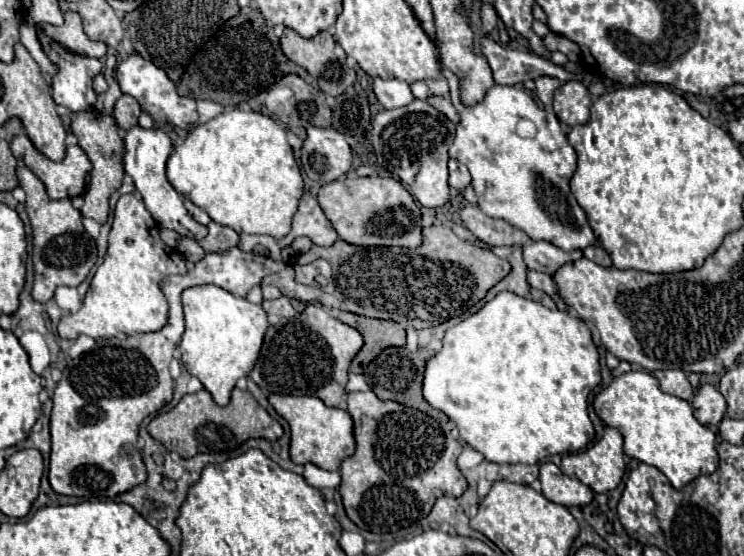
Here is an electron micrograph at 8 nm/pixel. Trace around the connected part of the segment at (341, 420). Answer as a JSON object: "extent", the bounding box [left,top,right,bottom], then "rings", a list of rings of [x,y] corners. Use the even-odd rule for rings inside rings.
{"extent":[269,395,355,471],"rings":[[[271,395],[269,403],[291,427],[291,459],[293,463],[313,463],[325,471],[337,471],[345,457],[355,453],[353,419],[347,411],[327,407],[319,397],[293,397],[293,395]]]}

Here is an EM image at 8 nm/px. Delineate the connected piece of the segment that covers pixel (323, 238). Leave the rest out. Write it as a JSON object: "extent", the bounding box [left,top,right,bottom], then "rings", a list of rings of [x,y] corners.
{"extent":[283,195,339,247],"rings":[[[303,195],[299,201],[299,209],[293,217],[293,227],[289,235],[283,239],[285,245],[291,245],[293,239],[297,237],[309,237],[315,245],[329,247],[333,245],[339,237],[333,225],[329,225],[329,219],[325,217],[323,209],[319,207],[317,199],[313,195]]]}

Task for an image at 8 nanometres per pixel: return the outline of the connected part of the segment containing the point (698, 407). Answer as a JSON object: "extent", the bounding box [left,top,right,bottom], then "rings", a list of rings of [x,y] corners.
{"extent":[691,385,727,427],"rings":[[[701,385],[699,391],[695,393],[691,405],[693,405],[695,419],[707,427],[719,425],[721,419],[725,417],[725,411],[727,411],[725,397],[713,385]]]}

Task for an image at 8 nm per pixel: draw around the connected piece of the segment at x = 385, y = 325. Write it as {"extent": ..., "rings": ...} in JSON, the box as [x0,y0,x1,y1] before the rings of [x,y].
{"extent":[337,311,405,373],"rings":[[[339,311],[337,319],[341,319],[345,325],[355,327],[363,339],[365,345],[357,353],[357,357],[351,363],[351,373],[363,373],[365,367],[387,347],[403,347],[405,345],[405,329],[395,321],[379,321],[369,317],[357,317],[355,313]]]}

